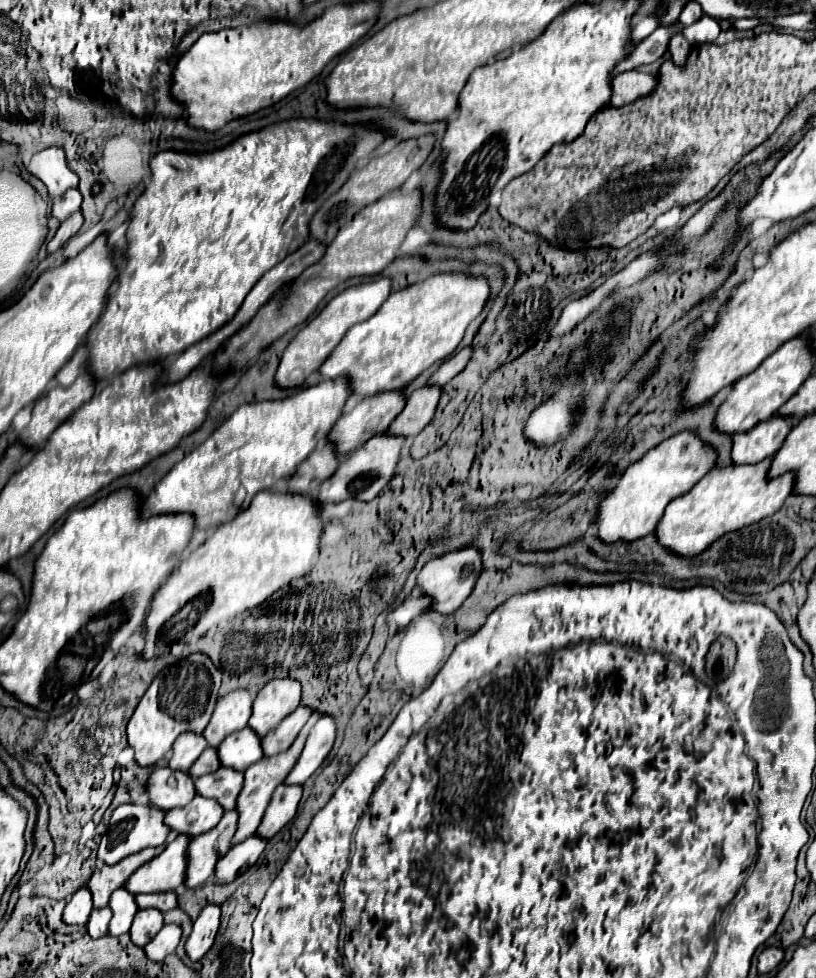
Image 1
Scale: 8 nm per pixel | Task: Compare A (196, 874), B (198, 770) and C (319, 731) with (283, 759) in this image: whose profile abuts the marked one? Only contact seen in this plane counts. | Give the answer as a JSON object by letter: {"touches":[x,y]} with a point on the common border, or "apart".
{"A":{"touches":[235,826]},"B":"apart","C":{"touches":[300,750]}}

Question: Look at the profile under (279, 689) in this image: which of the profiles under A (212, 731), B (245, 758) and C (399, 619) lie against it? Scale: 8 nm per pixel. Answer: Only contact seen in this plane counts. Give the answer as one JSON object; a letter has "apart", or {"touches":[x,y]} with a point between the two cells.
{"A":{"touches":[251,711]},"B":{"touches":[253,731]},"C":"apart"}

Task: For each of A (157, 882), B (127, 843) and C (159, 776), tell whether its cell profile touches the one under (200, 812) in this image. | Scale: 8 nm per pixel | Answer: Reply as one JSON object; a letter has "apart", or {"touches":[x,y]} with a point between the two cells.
{"A":{"touches":[182,834]},"B":{"touches":[166,824]},"C":{"touches":[180,806]}}

